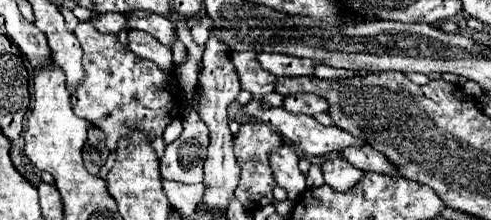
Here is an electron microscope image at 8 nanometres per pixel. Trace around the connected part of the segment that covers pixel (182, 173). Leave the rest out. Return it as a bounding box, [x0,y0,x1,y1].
[161,109,207,183]

